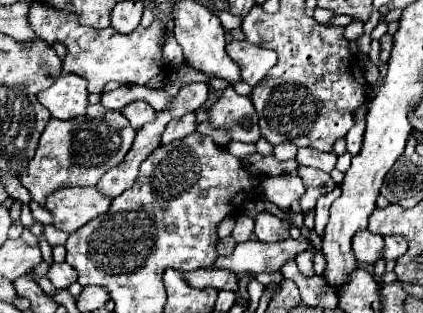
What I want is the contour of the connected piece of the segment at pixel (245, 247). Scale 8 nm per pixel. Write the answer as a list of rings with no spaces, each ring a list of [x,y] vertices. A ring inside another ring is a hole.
[[[299,236],[297,240],[287,238],[275,244],[265,244],[265,242],[243,242],[235,246],[235,252],[227,258],[217,258],[213,264],[215,268],[227,268],[235,274],[241,272],[279,272],[281,266],[289,260],[295,260],[301,252],[309,248],[309,238]]]

